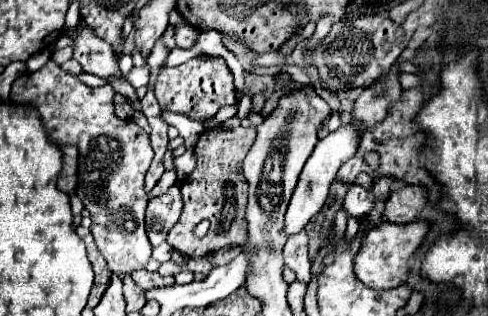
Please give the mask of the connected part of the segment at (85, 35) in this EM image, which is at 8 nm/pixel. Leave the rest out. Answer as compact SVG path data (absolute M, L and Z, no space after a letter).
M84 22L82 30L74 38L74 58L80 62L86 74L100 76L106 82L122 76L114 56L114 48L108 42L100 40Z

